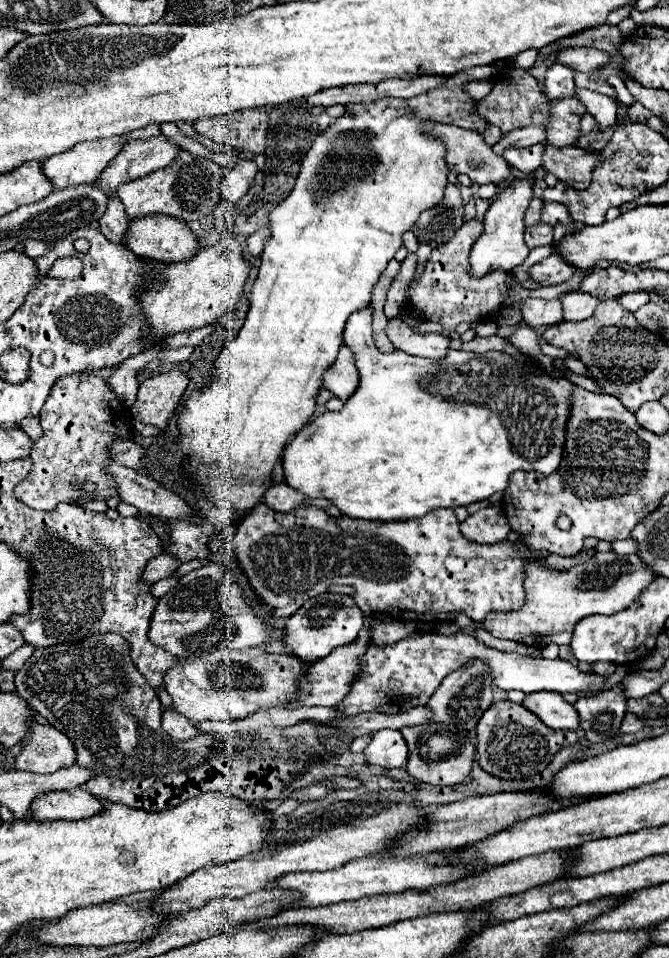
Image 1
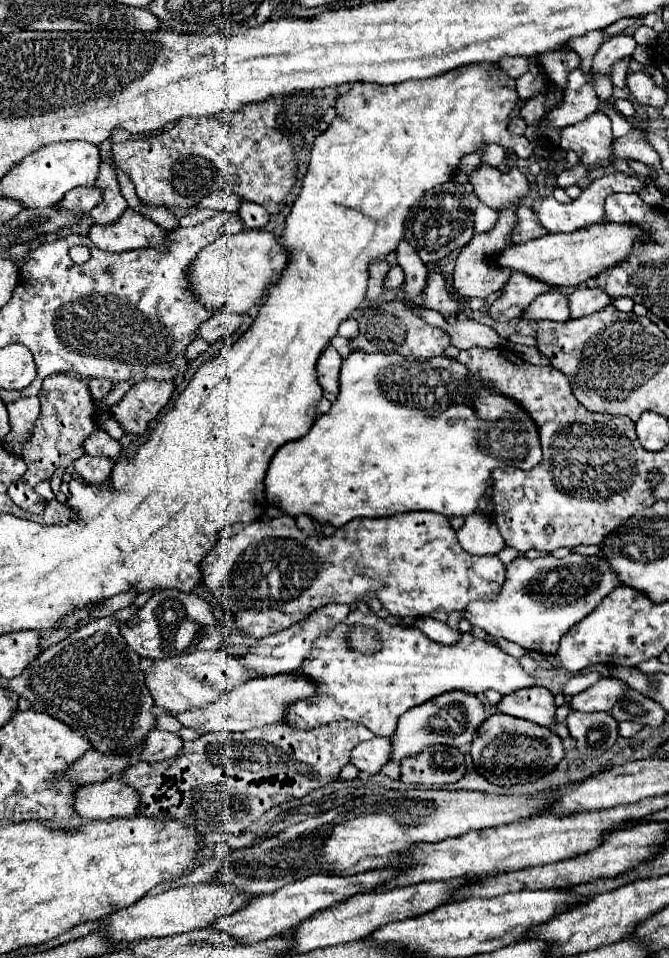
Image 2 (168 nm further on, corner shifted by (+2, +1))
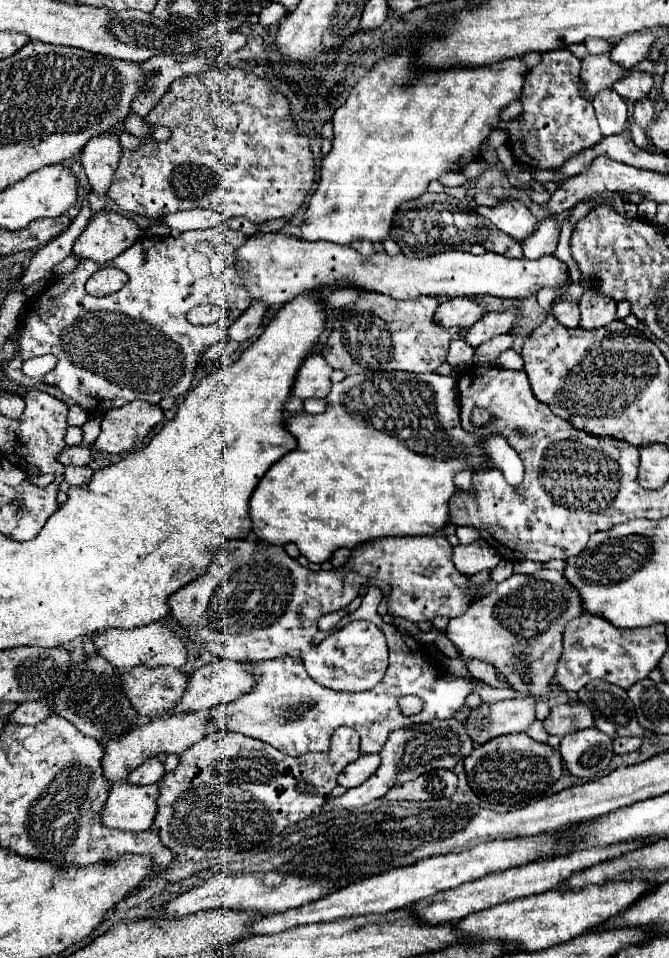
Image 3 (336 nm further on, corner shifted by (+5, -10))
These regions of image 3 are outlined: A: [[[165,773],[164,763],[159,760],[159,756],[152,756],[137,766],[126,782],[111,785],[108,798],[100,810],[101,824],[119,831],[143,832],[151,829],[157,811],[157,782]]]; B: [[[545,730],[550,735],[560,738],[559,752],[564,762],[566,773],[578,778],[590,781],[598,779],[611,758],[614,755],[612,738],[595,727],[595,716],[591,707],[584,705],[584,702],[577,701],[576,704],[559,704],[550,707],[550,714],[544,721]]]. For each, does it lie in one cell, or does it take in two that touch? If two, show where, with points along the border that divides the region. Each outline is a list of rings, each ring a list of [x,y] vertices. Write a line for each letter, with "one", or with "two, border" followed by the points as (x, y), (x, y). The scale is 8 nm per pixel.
A: two, border (127, 781), (141, 785), (156, 783)
B: two, border (593, 727), (576, 729), (560, 738)

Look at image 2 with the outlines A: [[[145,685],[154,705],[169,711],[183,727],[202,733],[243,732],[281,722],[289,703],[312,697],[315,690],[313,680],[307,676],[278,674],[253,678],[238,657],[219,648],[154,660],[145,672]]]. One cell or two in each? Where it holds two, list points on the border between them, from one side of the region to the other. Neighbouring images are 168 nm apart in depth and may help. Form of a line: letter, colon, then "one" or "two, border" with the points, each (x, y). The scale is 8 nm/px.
A: two, border (252, 677), (248, 682), (243, 682), (226, 689), (207, 705), (171, 713)

